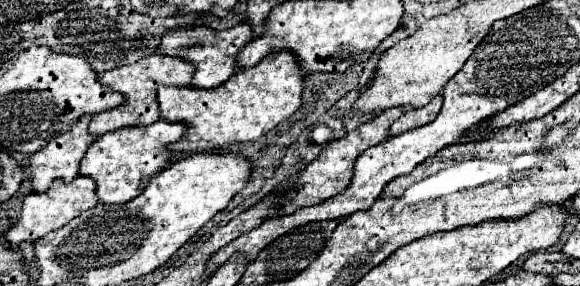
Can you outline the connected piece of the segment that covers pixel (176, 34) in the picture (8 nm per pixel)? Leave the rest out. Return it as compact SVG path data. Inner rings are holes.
M239 23L227 31L215 31L215 29L205 27L205 25L189 27L189 29L173 29L161 37L159 53L181 57L181 59L195 63L197 71L193 75L191 87L211 89L211 87L225 83L233 73L237 73L237 55L253 37L255 37L253 29L247 23Z

